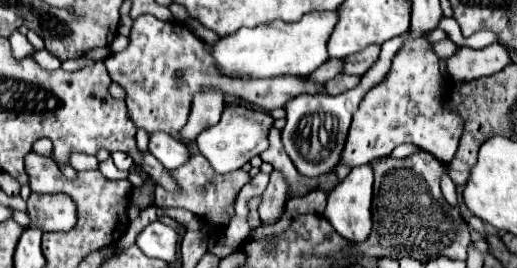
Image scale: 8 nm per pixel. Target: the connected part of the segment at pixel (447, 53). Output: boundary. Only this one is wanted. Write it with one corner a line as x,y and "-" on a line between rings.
445,39
445,41
439,41
439,43
433,43
433,49
437,51
437,55
441,57
441,59
447,59
447,57
451,57
453,53
457,53
457,45
451,41
451,39

